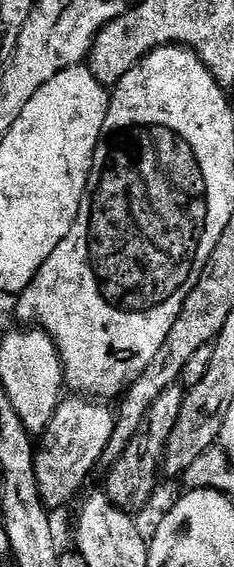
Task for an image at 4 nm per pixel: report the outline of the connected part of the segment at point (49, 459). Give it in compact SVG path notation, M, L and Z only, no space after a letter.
M90 398L63 399L54 417L40 436L40 447L34 453L34 469L38 495L47 509L62 508L82 488L94 467L99 467L102 454L114 429L115 413L105 408L105 403Z

